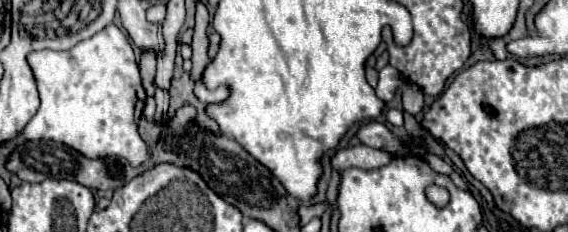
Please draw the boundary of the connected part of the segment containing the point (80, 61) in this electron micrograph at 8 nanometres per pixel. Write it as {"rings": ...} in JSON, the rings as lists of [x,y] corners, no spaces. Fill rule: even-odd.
{"rings":[[[109,24],[105,30],[79,42],[71,50],[39,50],[31,52],[27,60],[33,68],[41,98],[39,110],[23,128],[23,136],[27,140],[55,140],[77,150],[85,158],[125,158],[131,162],[131,166],[139,166],[149,158],[147,146],[137,132],[137,124],[145,106],[145,90],[141,86],[135,52],[123,30],[119,30],[115,24]]]}

